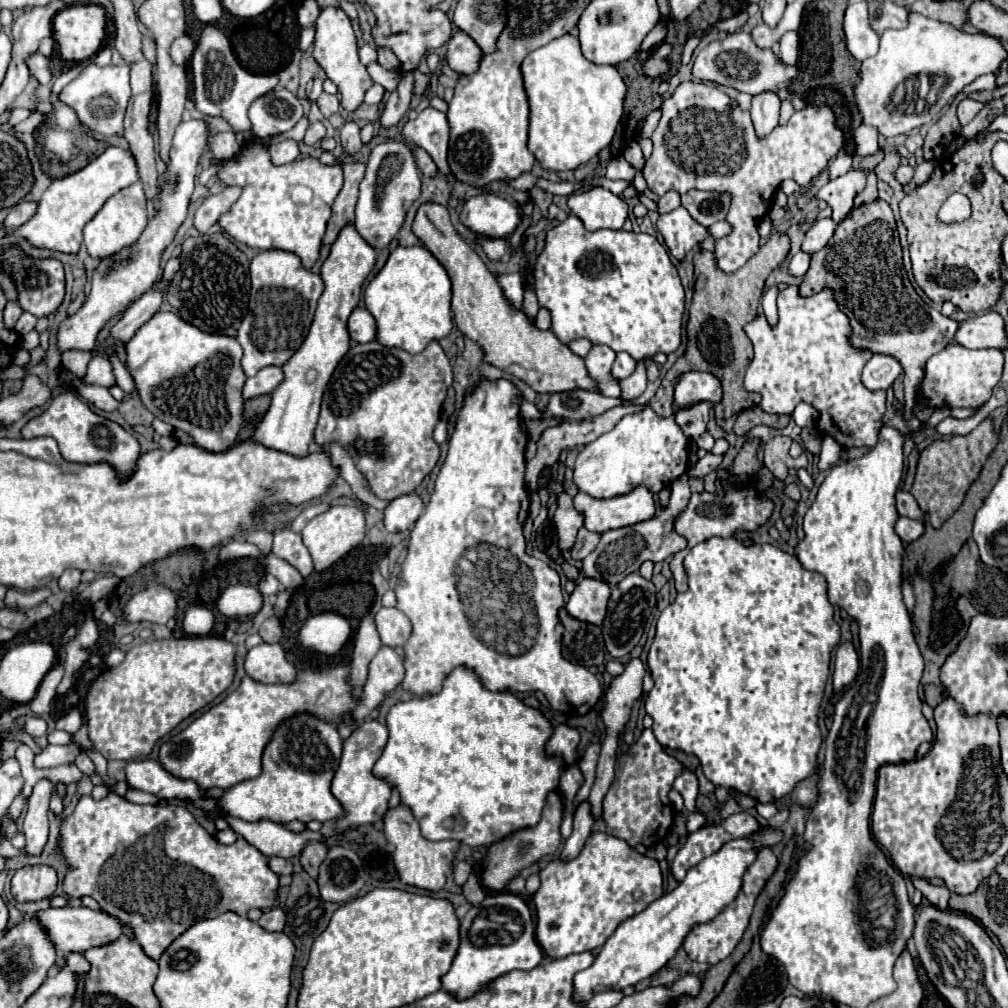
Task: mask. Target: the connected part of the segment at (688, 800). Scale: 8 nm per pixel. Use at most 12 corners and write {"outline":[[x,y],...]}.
{"outline":[[688,767],[672,787],[684,799],[684,811],[696,812],[698,777]]}

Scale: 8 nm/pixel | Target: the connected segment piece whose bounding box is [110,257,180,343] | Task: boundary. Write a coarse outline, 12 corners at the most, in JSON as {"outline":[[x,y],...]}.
{"outline":[[180,257],[164,265],[152,285],[110,327],[110,337],[128,343],[160,311],[166,287],[180,269]]}

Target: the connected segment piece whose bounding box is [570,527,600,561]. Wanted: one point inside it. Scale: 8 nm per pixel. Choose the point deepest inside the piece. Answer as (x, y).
(586, 542)

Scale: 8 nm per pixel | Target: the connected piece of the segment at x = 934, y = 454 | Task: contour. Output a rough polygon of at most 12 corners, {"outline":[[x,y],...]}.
{"outline":[[992,421],[922,451],[910,493],[936,529],[996,447]]}

